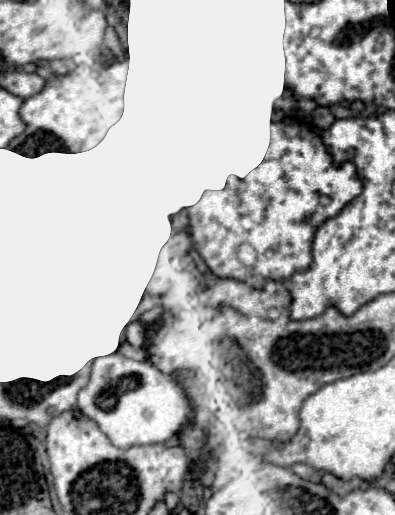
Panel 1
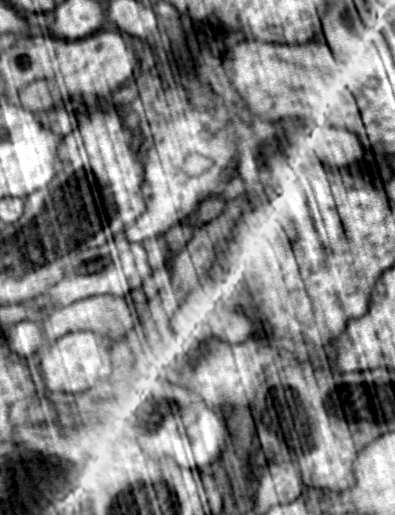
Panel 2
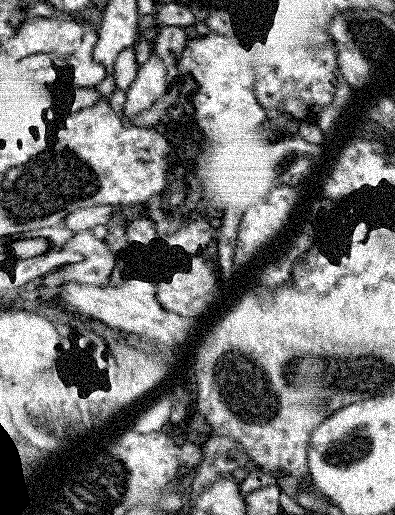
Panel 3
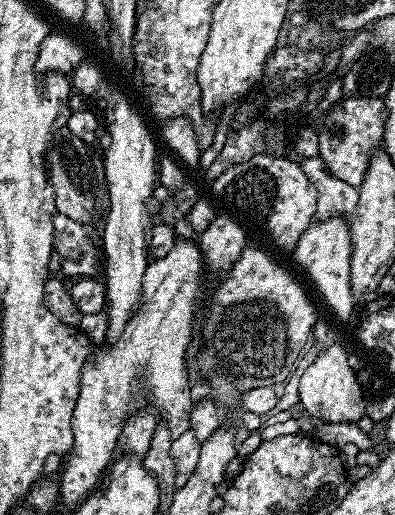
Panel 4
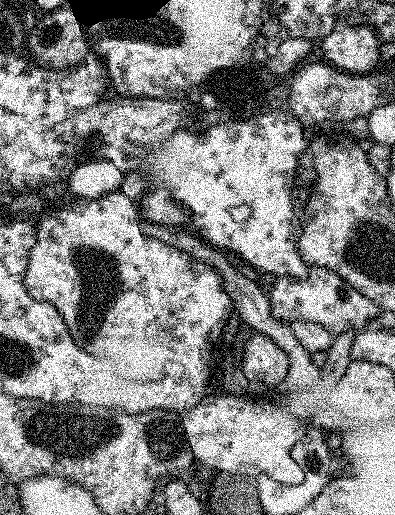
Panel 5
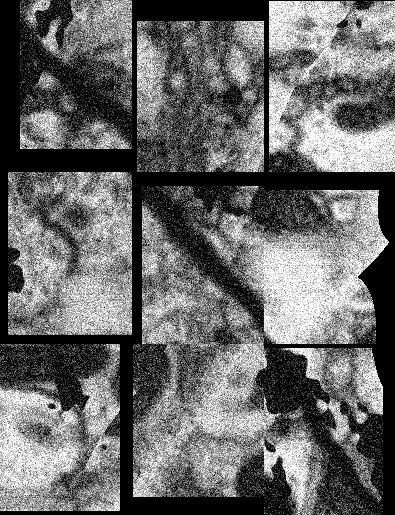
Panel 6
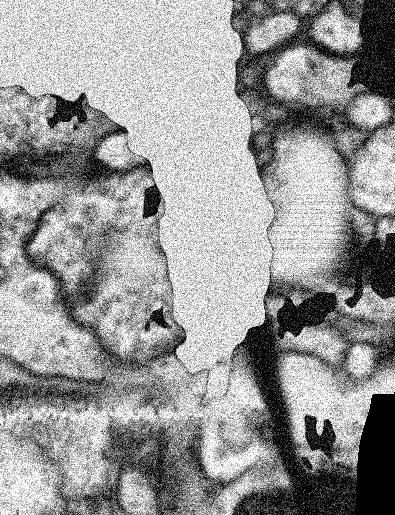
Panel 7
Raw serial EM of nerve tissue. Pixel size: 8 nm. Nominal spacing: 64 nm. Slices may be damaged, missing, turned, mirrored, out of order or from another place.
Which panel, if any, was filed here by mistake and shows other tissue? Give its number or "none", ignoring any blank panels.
4

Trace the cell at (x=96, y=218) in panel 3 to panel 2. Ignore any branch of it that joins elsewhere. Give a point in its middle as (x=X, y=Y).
(x=174, y=128)

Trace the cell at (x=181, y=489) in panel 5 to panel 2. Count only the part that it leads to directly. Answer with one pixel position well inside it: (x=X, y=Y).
(x=281, y=483)

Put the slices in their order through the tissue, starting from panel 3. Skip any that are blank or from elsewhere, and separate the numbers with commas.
3, 6, 1, 2, 7, 5

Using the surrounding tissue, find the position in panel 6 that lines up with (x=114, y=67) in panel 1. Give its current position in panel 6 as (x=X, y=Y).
(x=215, y=106)

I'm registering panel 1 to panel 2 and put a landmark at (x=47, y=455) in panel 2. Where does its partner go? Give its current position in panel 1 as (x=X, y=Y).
(x=13, y=419)

